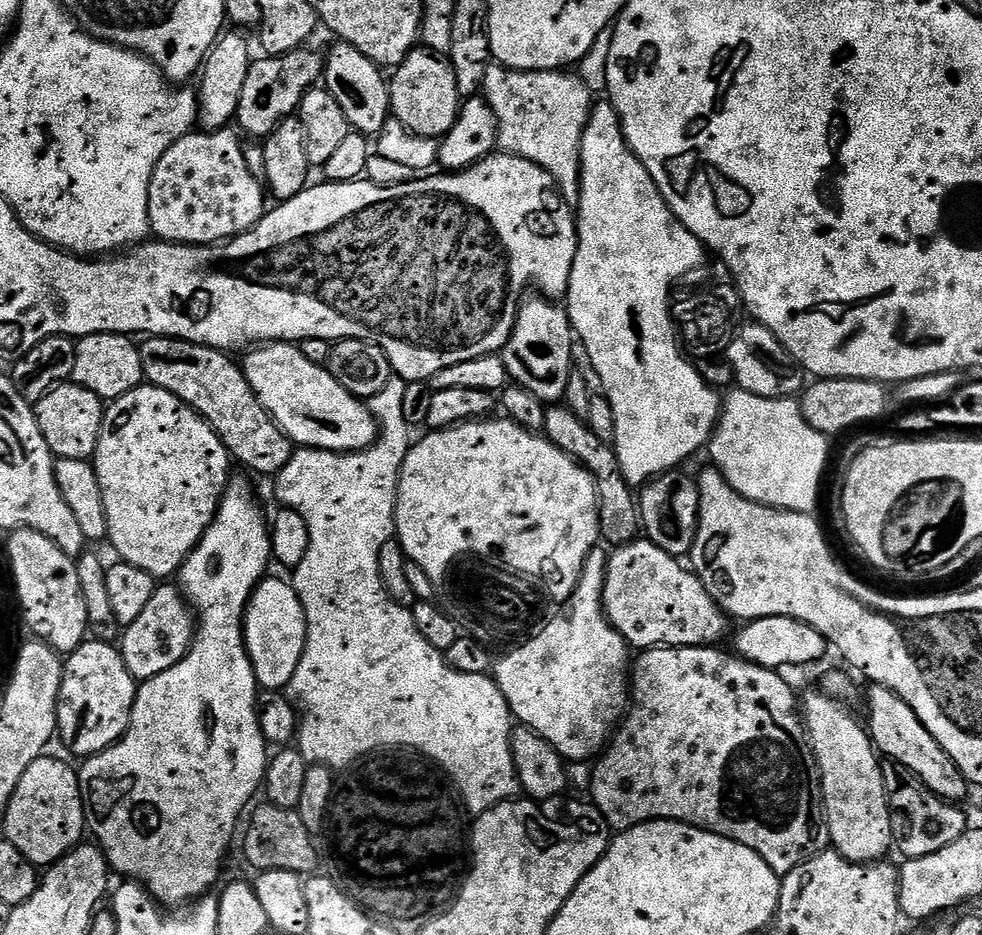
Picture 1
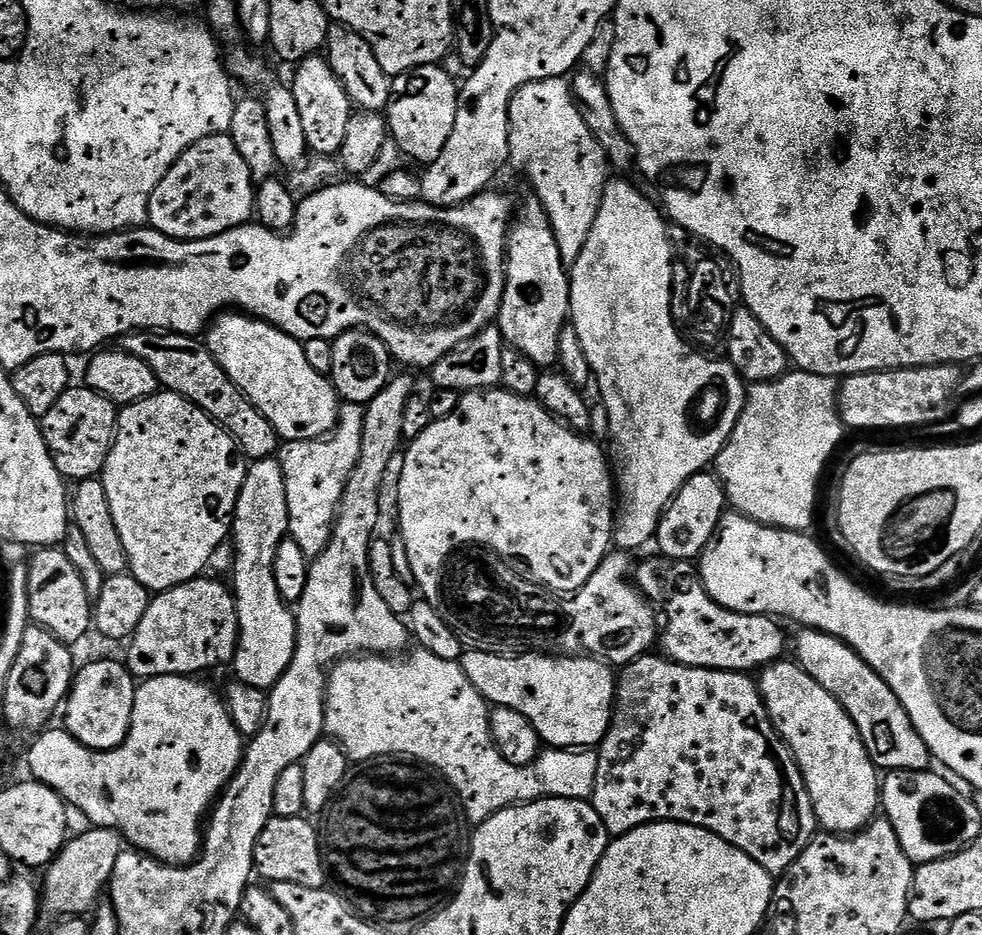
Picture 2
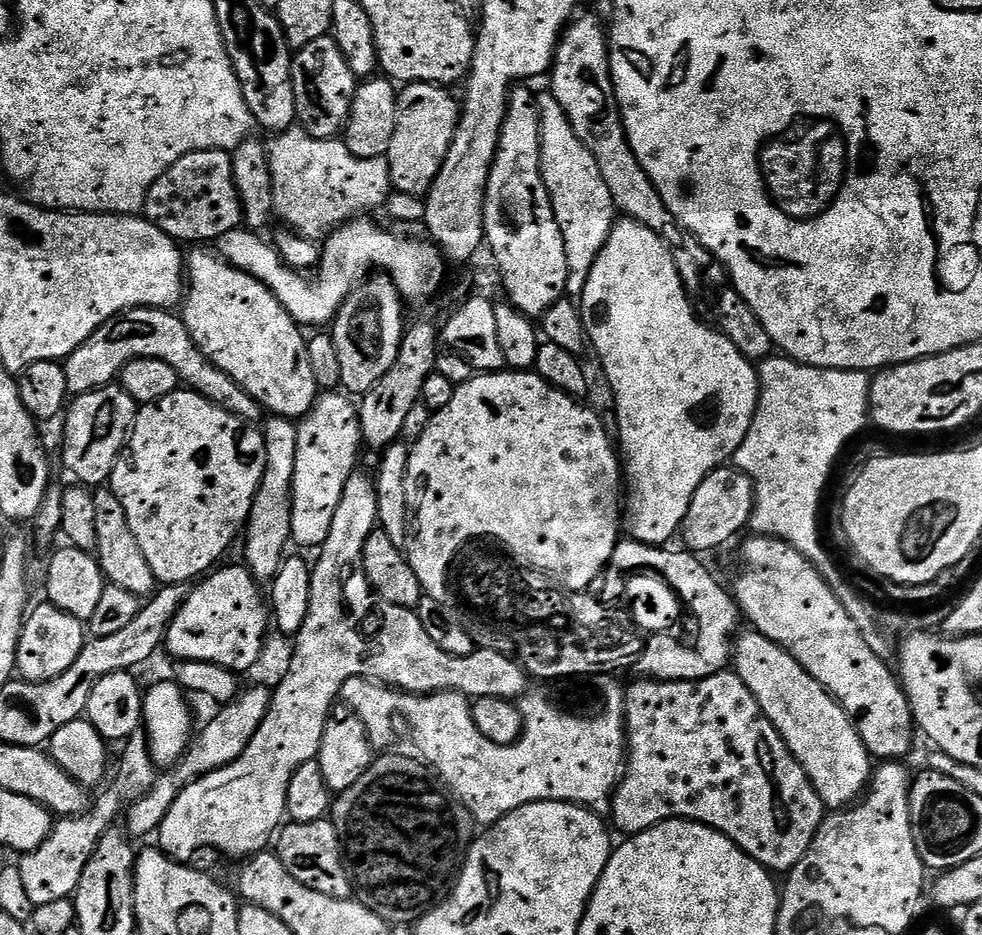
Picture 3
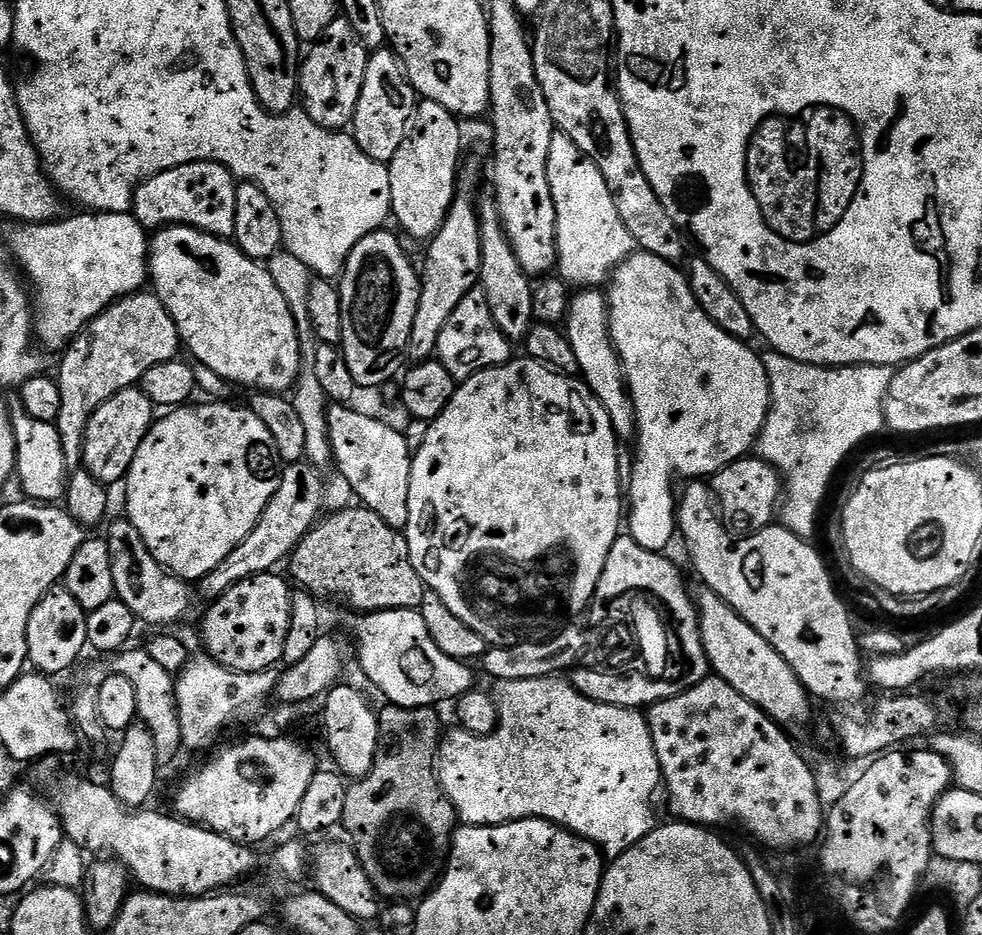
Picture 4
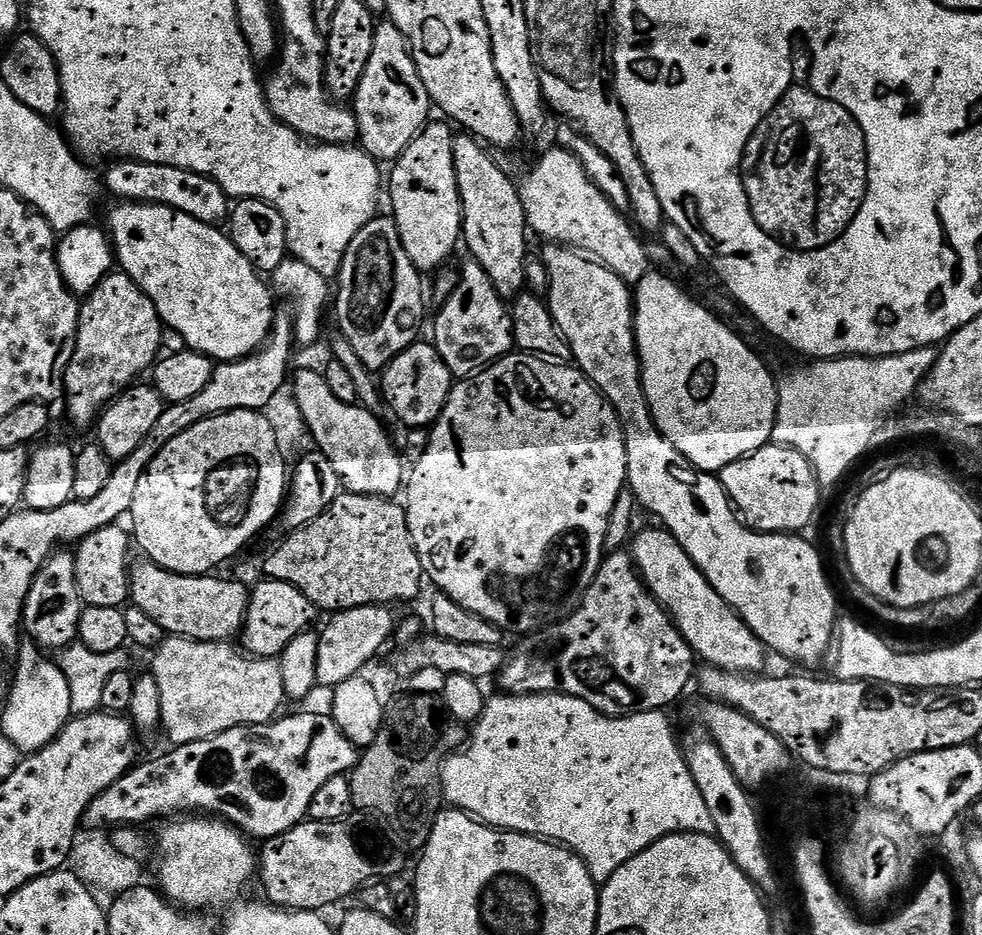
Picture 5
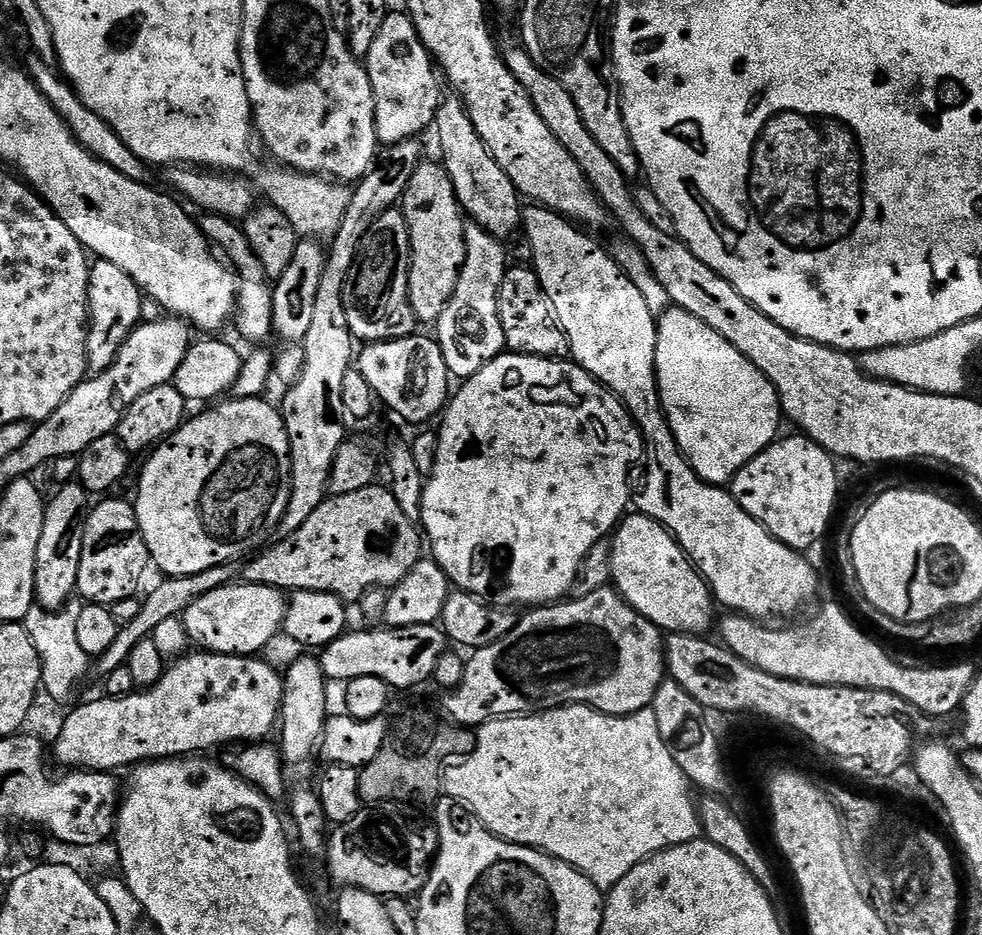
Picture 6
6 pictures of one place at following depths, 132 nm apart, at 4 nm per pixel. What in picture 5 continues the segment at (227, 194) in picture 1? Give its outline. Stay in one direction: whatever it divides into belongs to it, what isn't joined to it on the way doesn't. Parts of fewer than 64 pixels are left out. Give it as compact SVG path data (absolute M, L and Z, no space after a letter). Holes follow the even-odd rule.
M122 160L113 165L113 168L102 176L102 184L107 195L109 192L110 195L117 196L117 201L161 204L173 208L175 212L190 214L190 218L198 218L198 222L206 222L213 226L223 225L230 215L230 197L210 176L182 170L178 166L141 164L138 160Z

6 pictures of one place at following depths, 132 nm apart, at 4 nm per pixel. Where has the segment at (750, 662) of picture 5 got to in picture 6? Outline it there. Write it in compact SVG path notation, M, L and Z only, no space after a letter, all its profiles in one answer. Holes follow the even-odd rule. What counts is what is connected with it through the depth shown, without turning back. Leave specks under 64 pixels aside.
M625 515L611 542L612 584L620 597L638 610L638 614L668 634L682 632L686 636L704 636L711 628L713 631L717 605L712 589L663 524L648 516Z

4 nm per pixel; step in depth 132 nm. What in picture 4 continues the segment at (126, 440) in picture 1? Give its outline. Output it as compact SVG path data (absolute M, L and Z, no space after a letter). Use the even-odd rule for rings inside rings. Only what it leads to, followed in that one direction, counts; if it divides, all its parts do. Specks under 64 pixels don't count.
M203 402L204 404L193 403L191 406L181 406L173 408L167 414L155 421L152 429L142 438L142 446L138 446L138 454L134 454L134 462L130 466L126 477L128 484L128 512L126 519L132 523L134 530L142 534L142 542L150 550L150 554L157 560L163 568L168 569L174 576L179 576L185 582L199 582L230 550L234 550L254 530L258 518L262 518L262 510L274 498L274 490L278 490L280 485L281 465L278 463L275 440L270 434L270 430L263 424L262 419L255 416L248 406L235 408L236 404L232 402Z

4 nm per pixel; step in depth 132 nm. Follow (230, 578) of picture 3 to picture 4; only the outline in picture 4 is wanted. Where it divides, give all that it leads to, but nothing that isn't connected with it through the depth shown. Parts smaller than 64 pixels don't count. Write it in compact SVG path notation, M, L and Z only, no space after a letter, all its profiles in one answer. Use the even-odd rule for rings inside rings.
M263 572L260 576L251 576L249 580L238 582L238 586L230 586L230 590L226 590L226 594L222 594L216 600L211 601L207 605L208 608L204 612L204 621L200 624L200 636L204 639L203 651L212 656L222 667L230 669L230 671L238 672L260 672L268 669L275 669L276 663L279 665L284 658L284 647L286 646L286 630L290 630L290 618L292 617L292 594L293 589L288 588L289 581L282 577L276 576L280 574L273 574L272 572Z

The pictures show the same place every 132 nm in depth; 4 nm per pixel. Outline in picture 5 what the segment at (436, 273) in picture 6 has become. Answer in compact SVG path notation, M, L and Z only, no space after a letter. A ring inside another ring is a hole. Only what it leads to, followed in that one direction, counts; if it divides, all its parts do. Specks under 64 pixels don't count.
M447 123L444 124L425 124L410 146L406 146L404 153L391 165L392 177L386 180L387 195L388 192L392 195L391 219L396 222L396 229L410 262L414 262L422 274L435 273L447 265L444 263L451 258L456 244L458 248L461 243L464 227L454 168L456 136L451 132L453 129Z

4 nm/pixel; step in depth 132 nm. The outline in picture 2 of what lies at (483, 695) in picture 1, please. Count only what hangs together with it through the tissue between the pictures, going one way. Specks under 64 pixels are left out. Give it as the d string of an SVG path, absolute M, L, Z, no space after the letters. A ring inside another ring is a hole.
M345 403L334 431L327 438L294 440L283 445L282 463L289 504L288 531L304 552L319 554L332 536L344 487L362 450L364 412L365 405ZM416 650L413 656L408 655L396 654L389 658L384 654L357 654L341 659L331 669L327 677L326 728L333 737L341 738L348 732L344 724L353 724L356 727L356 733L352 736L353 753L361 752L364 758L375 757L377 753L384 758L396 758L404 754L400 752L409 752L413 761L423 762L442 773L464 801L469 817L476 822L493 816L498 810L511 808L513 804L528 804L549 796L561 796L567 800L588 800L591 797L600 762L595 751L588 750L576 755L560 754L557 760L541 754L533 764L526 766L510 763L492 741L488 721L490 704L480 689L472 684L465 669L457 661L438 658L433 652Z

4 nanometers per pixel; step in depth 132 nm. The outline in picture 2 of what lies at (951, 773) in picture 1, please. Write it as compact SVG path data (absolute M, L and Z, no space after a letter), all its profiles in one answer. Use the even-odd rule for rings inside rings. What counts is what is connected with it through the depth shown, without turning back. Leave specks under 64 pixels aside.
M800 630L796 636L796 656L804 672L847 710L877 769L909 768L911 772L923 772L931 765L928 763L933 763L932 753L926 742L922 742L894 690L890 690L888 683L846 641L825 632Z

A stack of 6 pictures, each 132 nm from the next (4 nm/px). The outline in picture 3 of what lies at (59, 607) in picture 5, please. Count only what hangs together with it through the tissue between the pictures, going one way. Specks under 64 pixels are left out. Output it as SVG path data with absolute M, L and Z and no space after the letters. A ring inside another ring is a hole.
M41 602L29 611L24 629L20 635L20 645L16 651L16 672L19 679L30 682L46 682L50 678L58 678L70 666L74 666L74 658L84 649L86 643L85 621L74 618L58 606Z

